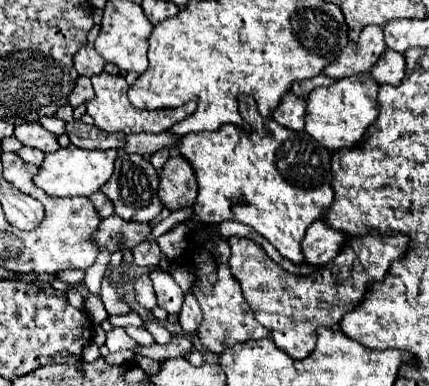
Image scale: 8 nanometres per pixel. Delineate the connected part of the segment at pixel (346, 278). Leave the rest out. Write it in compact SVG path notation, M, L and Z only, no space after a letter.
M368 232L366 236L350 236L338 256L330 262L330 266L322 266L308 276L294 276L272 262L260 244L250 238L230 236L230 272L240 282L242 294L250 308L254 310L254 318L270 330L270 338L278 348L282 348L294 360L306 358L316 346L316 328L332 328L336 330L342 316L354 310L354 306L366 294L366 284L382 280L388 272L388 266L394 260L400 260L406 254L410 238L404 234L382 236L378 232Z

